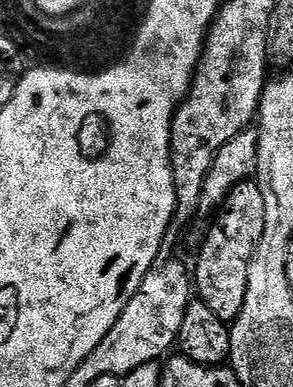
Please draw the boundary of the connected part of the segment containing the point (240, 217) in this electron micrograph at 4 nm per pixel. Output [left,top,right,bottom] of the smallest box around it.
[195,179,263,322]

